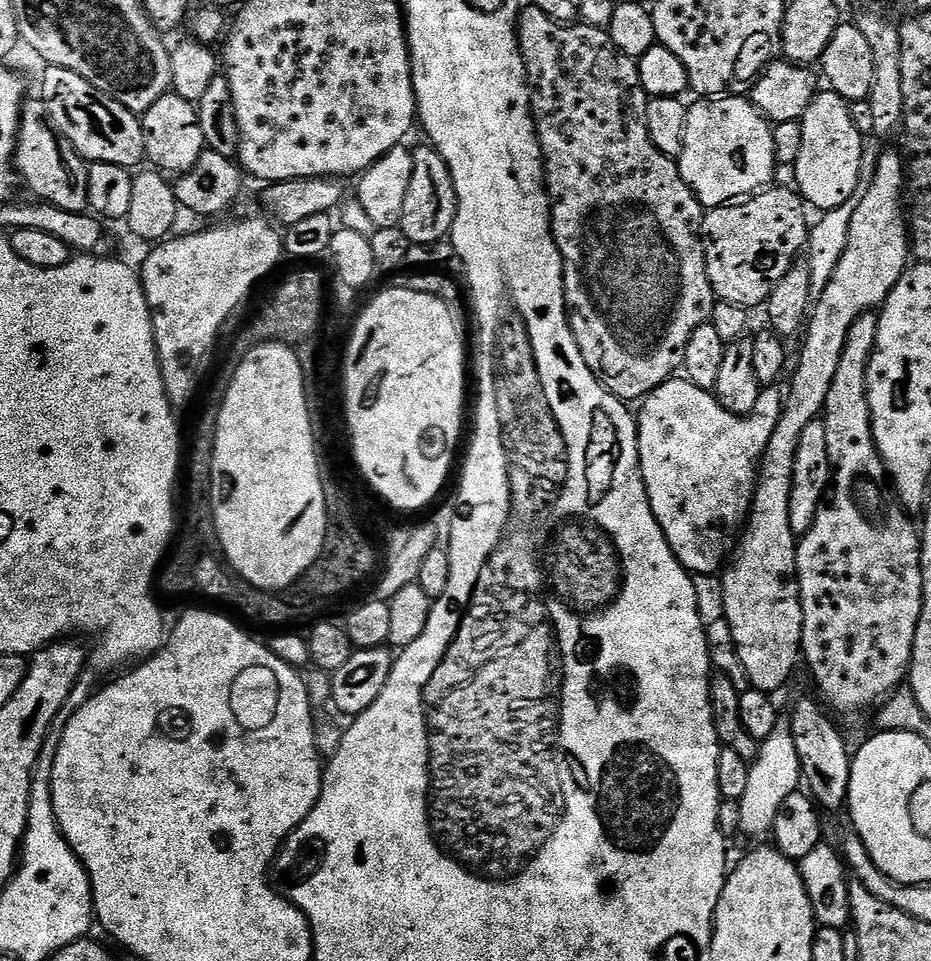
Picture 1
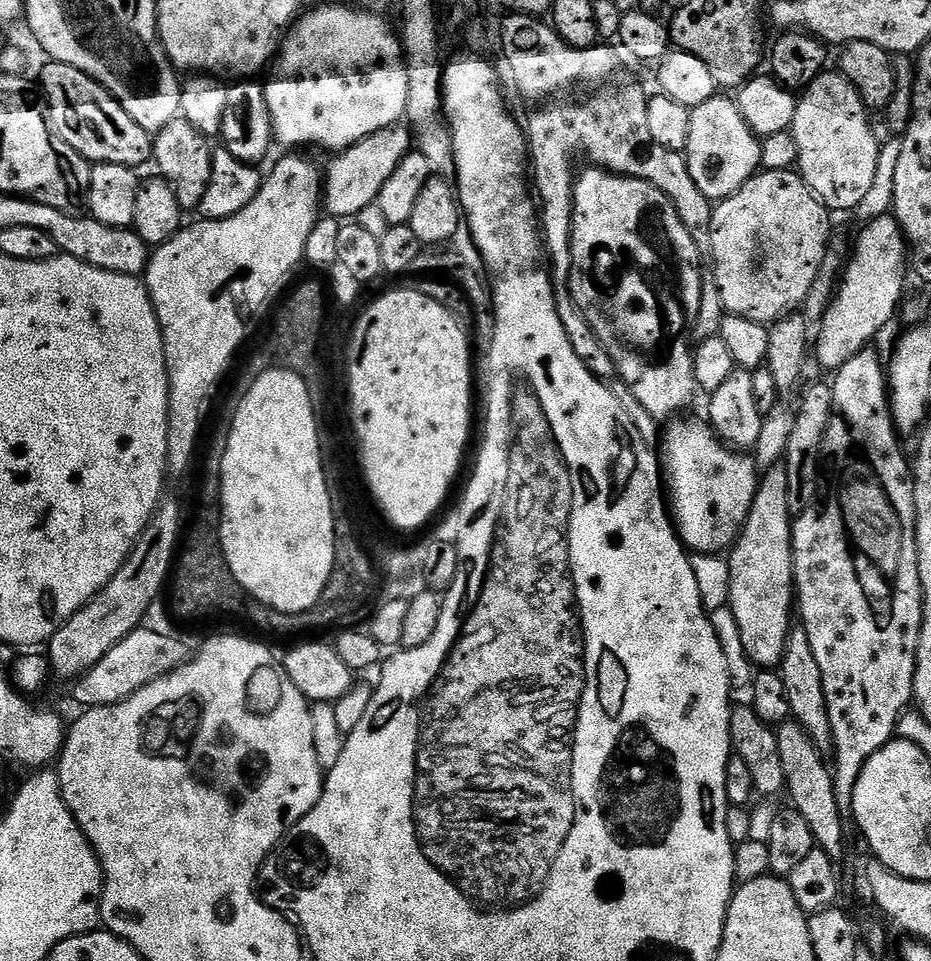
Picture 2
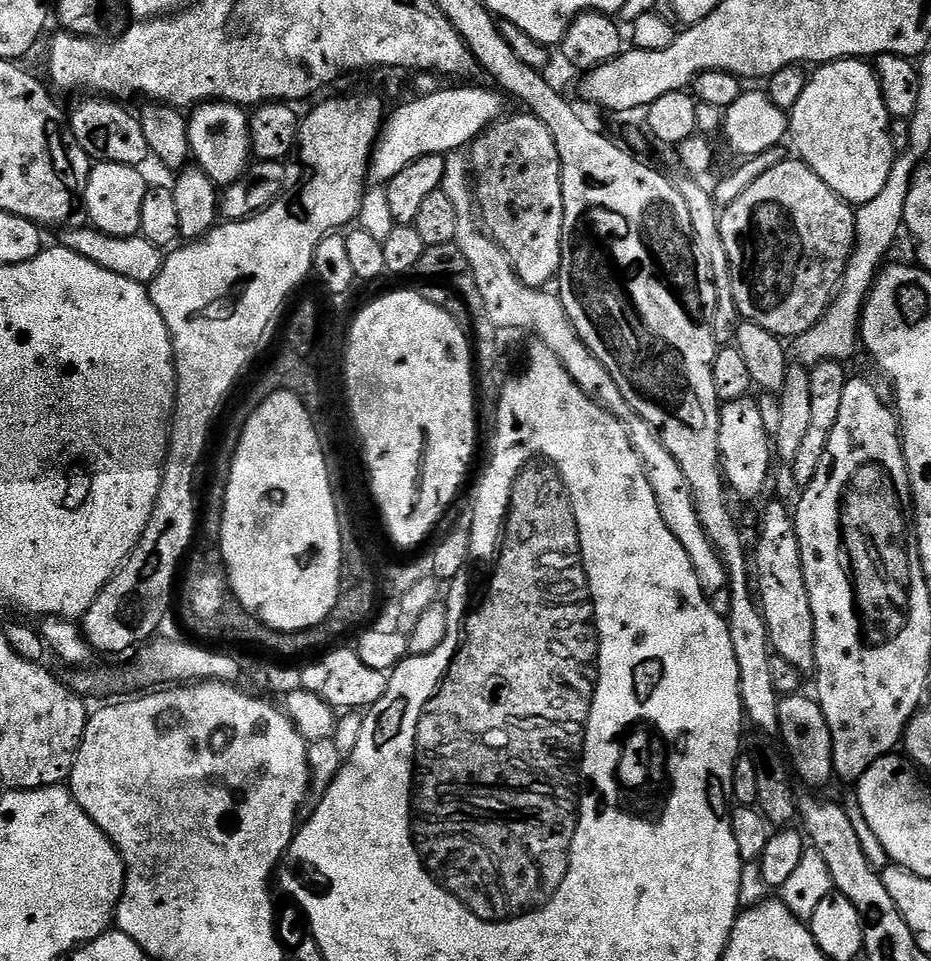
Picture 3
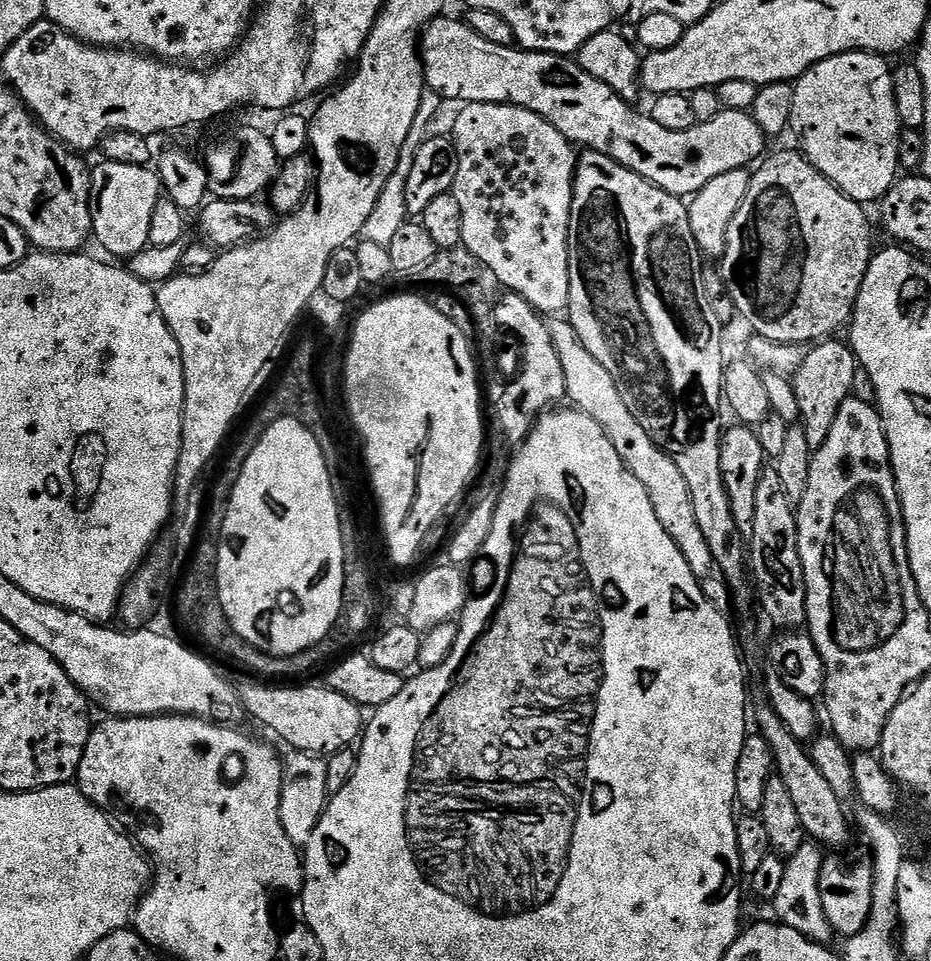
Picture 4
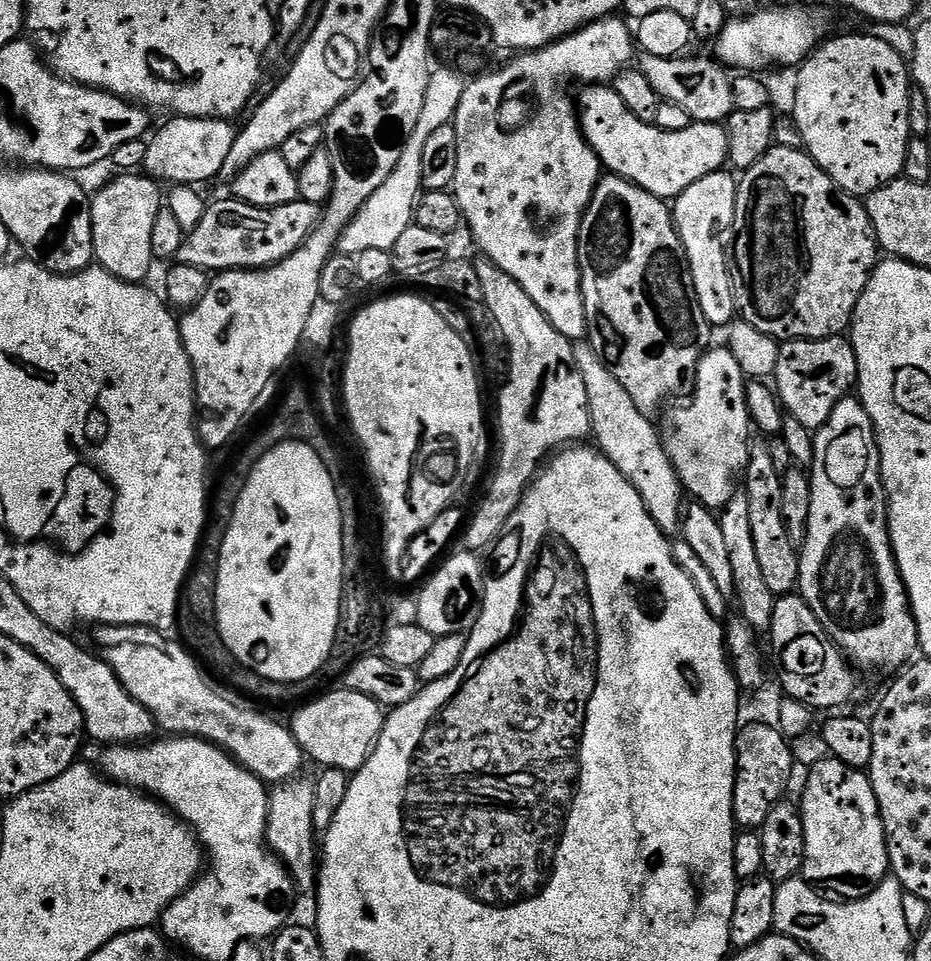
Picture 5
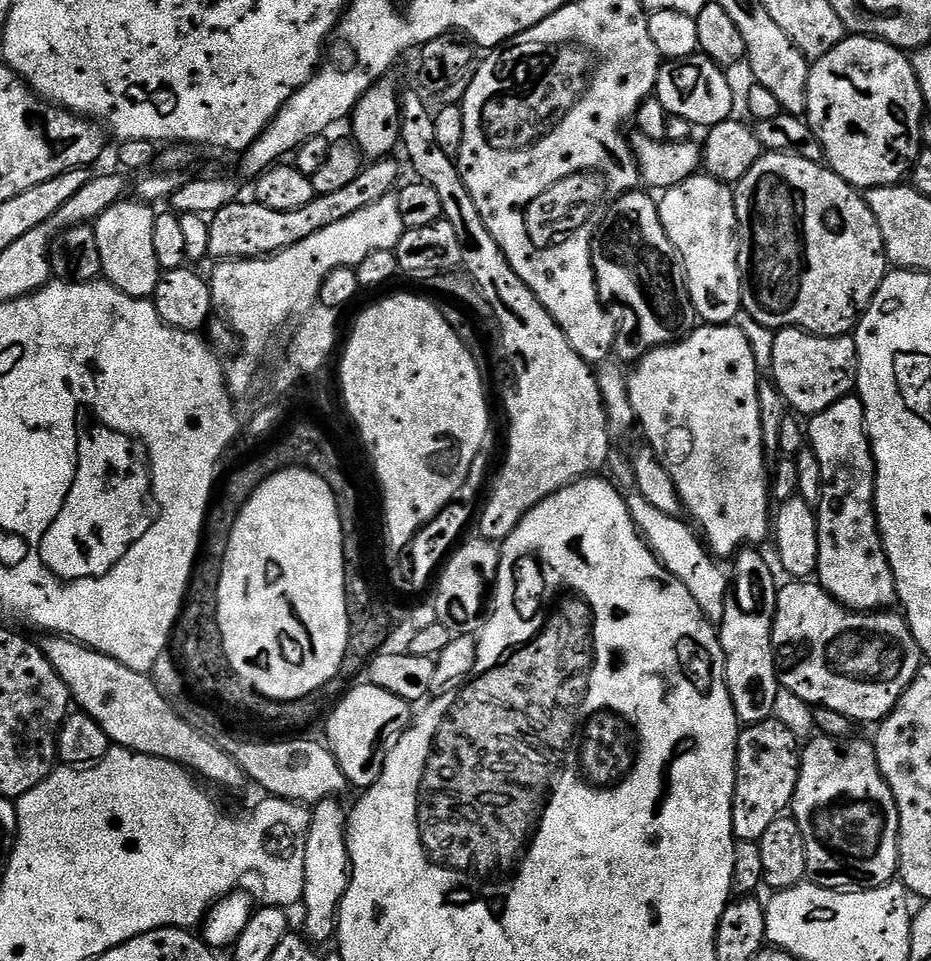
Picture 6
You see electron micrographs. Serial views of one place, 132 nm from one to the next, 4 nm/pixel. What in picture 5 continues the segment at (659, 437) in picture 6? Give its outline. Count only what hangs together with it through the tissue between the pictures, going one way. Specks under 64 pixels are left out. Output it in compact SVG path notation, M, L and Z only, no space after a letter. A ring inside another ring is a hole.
M727 346L709 347L708 351L700 358L694 373L694 384L696 389L692 392L692 401L685 408L676 408L664 420L664 428L660 432L660 441L666 450L666 458L674 466L674 470L680 479L680 485L685 493L695 503L703 504L704 507L713 510L725 508L728 499L731 498L734 485L742 472L742 458L747 457L750 447L748 440L748 428L750 432L750 417L746 406L746 392L744 385L746 377L742 366L738 366L738 358Z

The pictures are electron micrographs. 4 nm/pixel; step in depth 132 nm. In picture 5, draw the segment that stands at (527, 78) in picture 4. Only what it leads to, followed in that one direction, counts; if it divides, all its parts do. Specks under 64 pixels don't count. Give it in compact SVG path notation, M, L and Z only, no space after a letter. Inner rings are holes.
M584 86L579 89L578 119L588 145L596 151L601 165L611 175L636 184L642 190L668 202L680 196L698 178L721 171L728 164L728 130L723 123L698 124L686 130L667 132L634 118L626 110L626 102L618 98L615 87Z

